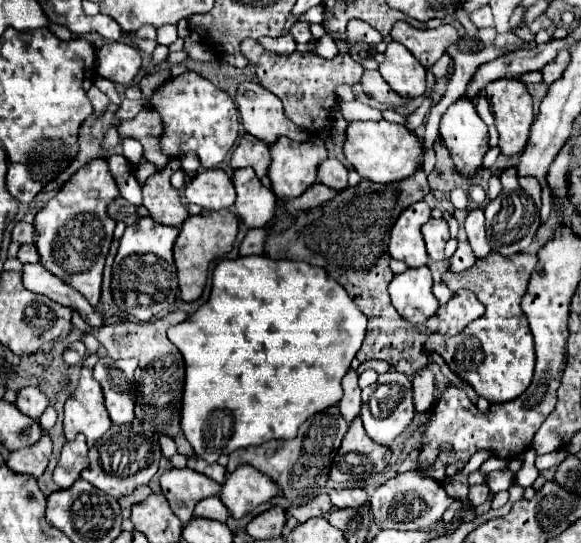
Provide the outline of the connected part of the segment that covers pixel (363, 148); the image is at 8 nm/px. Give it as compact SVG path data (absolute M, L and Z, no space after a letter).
M350 122L346 130L344 140L344 156L352 164L352 168L360 174L360 178L372 180L372 182L396 182L402 178L408 178L416 172L418 162L424 156L422 144L418 138L406 130L402 124L394 122Z

